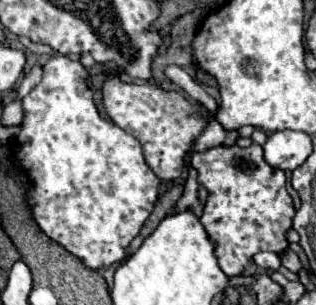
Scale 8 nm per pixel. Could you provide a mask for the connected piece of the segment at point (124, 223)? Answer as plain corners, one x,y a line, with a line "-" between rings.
61,54
53,56
43,66
41,84
23,98
25,120
21,124
21,134
17,136
17,158
33,182
29,204
39,228
67,252
77,256
87,268
99,270
127,258
127,246
139,236
143,222
149,218
159,196
161,180
145,164
139,140
101,118
95,106
95,90
89,86
89,80
91,74
79,60
69,60

